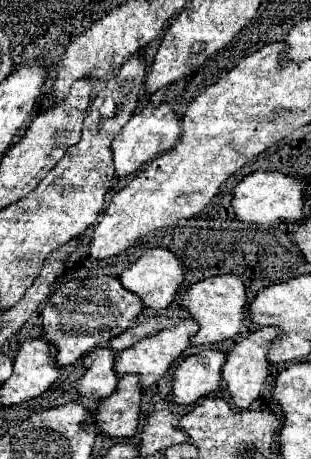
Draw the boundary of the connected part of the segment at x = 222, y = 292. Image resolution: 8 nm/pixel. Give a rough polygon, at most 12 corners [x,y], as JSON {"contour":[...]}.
{"contour":[[237,272],[205,278],[183,306],[199,322],[191,344],[241,332],[247,308]]}

